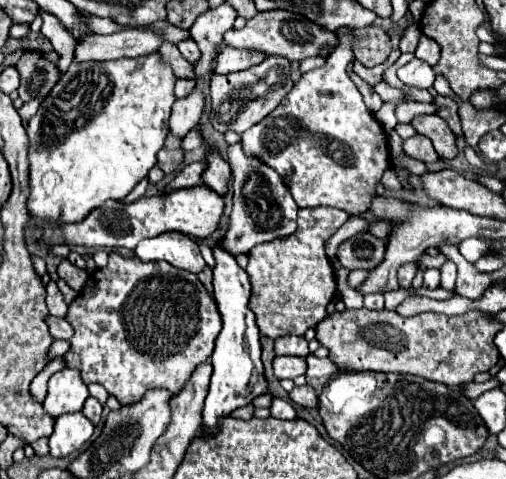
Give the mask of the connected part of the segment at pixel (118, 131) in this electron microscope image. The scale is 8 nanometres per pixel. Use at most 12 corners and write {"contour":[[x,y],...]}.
{"contour":[[72,62],[28,120],[28,214],[76,224],[148,176],[176,76]]}

